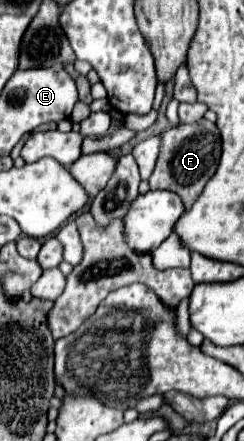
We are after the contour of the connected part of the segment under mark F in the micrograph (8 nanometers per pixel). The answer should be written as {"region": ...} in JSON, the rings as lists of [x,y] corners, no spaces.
{"region":[[[200,119],[198,123],[192,125],[180,123],[176,127],[168,127],[162,133],[162,143],[160,143],[160,153],[158,153],[154,173],[148,179],[150,189],[172,191],[180,195],[184,207],[190,209],[200,197],[206,181],[214,175],[218,167],[218,159],[220,159],[220,131],[214,123]]]}

